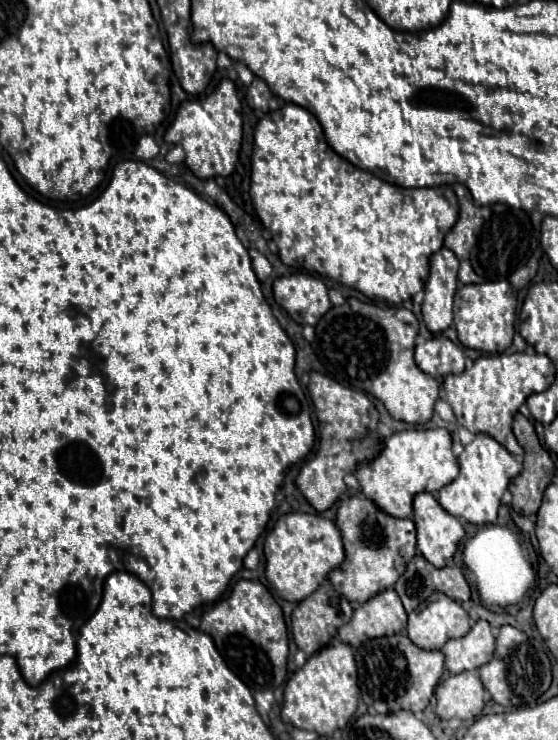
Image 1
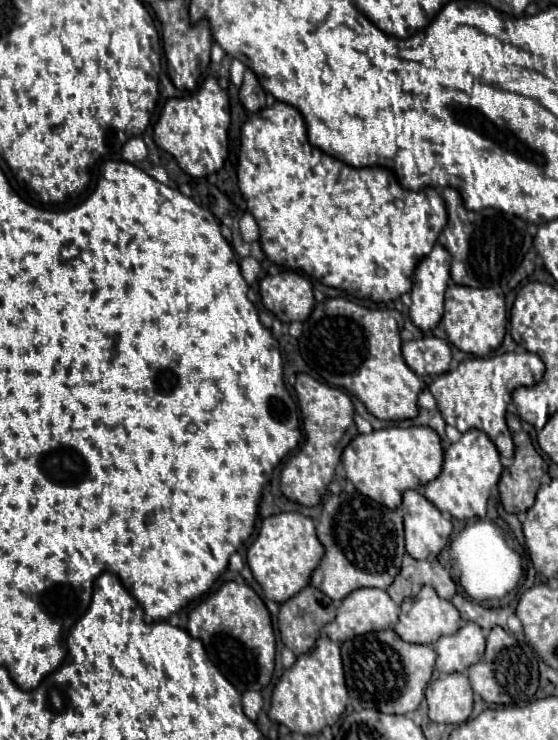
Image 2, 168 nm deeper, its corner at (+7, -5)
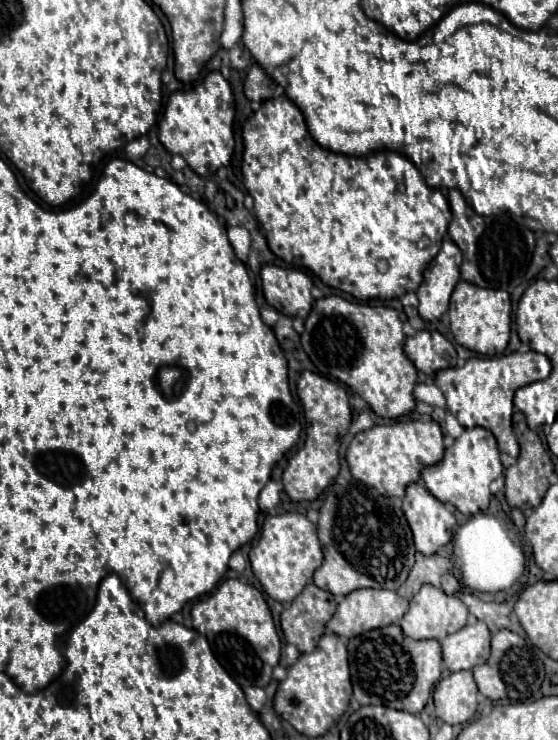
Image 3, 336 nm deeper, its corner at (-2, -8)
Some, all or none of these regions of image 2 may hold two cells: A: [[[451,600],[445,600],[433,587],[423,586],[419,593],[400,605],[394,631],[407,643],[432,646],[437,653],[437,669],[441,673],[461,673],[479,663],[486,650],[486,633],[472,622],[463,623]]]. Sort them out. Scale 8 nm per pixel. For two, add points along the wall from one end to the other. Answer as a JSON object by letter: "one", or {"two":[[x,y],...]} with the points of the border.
{"A":{"two":[[463,623],[453,633],[441,636],[433,646]]}}

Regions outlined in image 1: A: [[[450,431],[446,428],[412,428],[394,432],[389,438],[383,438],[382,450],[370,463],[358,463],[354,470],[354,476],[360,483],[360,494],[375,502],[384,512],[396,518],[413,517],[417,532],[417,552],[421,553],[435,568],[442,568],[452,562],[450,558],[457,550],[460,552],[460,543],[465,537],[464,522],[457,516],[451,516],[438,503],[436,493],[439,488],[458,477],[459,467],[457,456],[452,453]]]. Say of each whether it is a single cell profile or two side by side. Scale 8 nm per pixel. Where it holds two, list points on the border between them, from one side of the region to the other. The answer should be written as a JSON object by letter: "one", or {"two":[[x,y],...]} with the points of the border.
{"A":{"two":[[435,494],[429,491],[420,491],[412,499],[413,516]]}}

